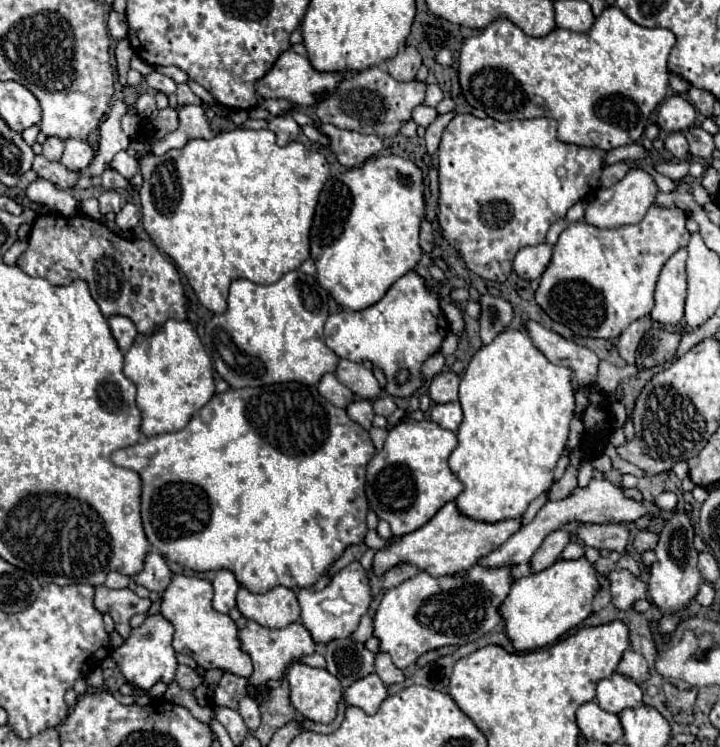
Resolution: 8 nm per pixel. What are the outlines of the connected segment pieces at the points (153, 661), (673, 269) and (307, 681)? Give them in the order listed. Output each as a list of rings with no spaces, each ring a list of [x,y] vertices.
[[[159,612],[151,614],[151,616],[147,616],[147,620],[141,626],[131,630],[127,640],[111,652],[111,658],[117,662],[121,674],[127,678],[127,682],[131,682],[133,686],[137,686],[141,690],[149,690],[159,680],[169,684],[169,682],[173,682],[175,670],[177,670],[177,658],[175,658],[175,650],[171,644],[173,634],[175,634],[175,628],[165,616],[161,616]]]
[[[677,250],[663,266],[655,286],[655,308],[651,318],[661,324],[679,324],[683,318],[683,306],[687,298],[687,250]]]
[[[293,662],[287,670],[291,704],[305,718],[321,724],[331,724],[337,716],[343,688],[339,678],[333,678],[327,670],[311,668]]]

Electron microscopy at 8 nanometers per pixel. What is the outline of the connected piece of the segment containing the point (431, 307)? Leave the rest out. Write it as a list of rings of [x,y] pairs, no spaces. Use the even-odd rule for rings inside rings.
[[[415,270],[401,276],[377,304],[361,312],[343,308],[331,314],[325,322],[327,346],[339,358],[351,362],[369,360],[379,366],[387,378],[385,390],[395,398],[411,398],[419,392],[419,388],[425,384],[423,364],[427,358],[441,350],[447,334],[449,322],[443,318],[439,306],[439,288],[427,286],[425,278],[421,278]],[[401,368],[407,368],[411,372],[411,380],[405,386],[395,384],[395,372]]]

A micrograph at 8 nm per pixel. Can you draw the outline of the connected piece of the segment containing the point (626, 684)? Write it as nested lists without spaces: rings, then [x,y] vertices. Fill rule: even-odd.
[[[613,672],[597,684],[597,702],[603,710],[621,714],[625,708],[643,704],[643,692],[631,678]]]

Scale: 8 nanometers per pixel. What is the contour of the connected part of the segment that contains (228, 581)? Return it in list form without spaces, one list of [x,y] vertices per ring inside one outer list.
[[[219,570],[213,580],[213,588],[215,588],[213,608],[217,612],[227,614],[231,608],[235,608],[235,596],[239,590],[239,582],[231,570]]]

